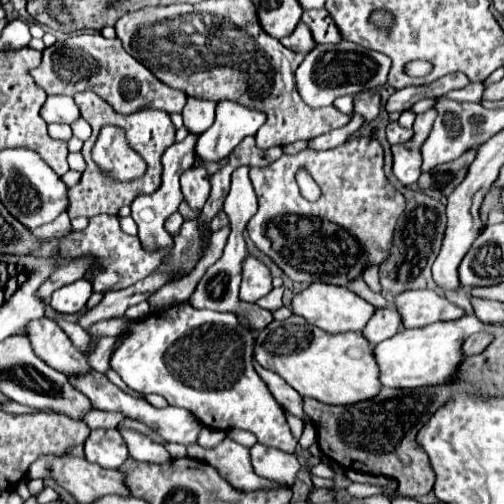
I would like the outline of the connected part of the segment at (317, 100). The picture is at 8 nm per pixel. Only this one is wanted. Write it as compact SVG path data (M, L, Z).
M351 42L337 44L317 44L295 70L295 82L301 98L309 106L331 106L335 98L345 94L357 94L365 90L373 90L387 82L387 74L391 68L391 58L377 50L367 50L363 46Z

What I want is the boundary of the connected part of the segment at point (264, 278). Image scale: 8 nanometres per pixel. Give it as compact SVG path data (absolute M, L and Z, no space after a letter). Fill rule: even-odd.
M247 256L243 260L243 280L239 288L239 298L245 302L257 302L261 296L271 292L271 274L269 268L257 260L255 256Z

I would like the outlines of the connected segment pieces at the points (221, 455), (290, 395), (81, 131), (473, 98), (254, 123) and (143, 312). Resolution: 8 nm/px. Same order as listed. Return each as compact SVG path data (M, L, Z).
M225 438L215 448L203 448L197 442L189 444L187 456L215 466L223 474L223 478L227 478L237 490L251 492L251 490L259 490L259 488L277 486L275 482L267 482L265 478L259 478L253 472L253 466L249 460L249 448L237 444L231 438Z
M253 360L253 364L255 364L257 374L261 376L261 380L267 384L269 392L273 394L273 398L275 398L283 408L287 408L291 414L295 414L297 418L305 420L307 416L303 414L303 408L301 408L301 396L299 396L279 374L275 374L273 370L263 368L257 360Z
M79 118L79 122L75 122L75 126L71 126L71 128L73 128L73 136L83 142L91 136L91 126L83 118Z
M471 82L465 88L451 91L443 97L449 98L451 100L457 100L459 102L480 102L482 99L484 88L485 86L481 82Z
M237 102L217 104L217 118L211 130L205 130L195 144L195 158L203 164L217 164L247 136L255 136L265 124L265 114L249 110Z
M143 301L135 306L131 306L125 312L125 316L130 319L138 320L150 313L150 306L148 301Z

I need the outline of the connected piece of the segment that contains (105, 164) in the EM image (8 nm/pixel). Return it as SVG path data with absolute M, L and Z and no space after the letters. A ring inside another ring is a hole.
M105 126L101 130L93 146L93 160L103 172L119 180L137 178L147 168L143 166L143 158L139 158L139 154L135 154L127 146L127 140L123 138L123 130L113 126Z

